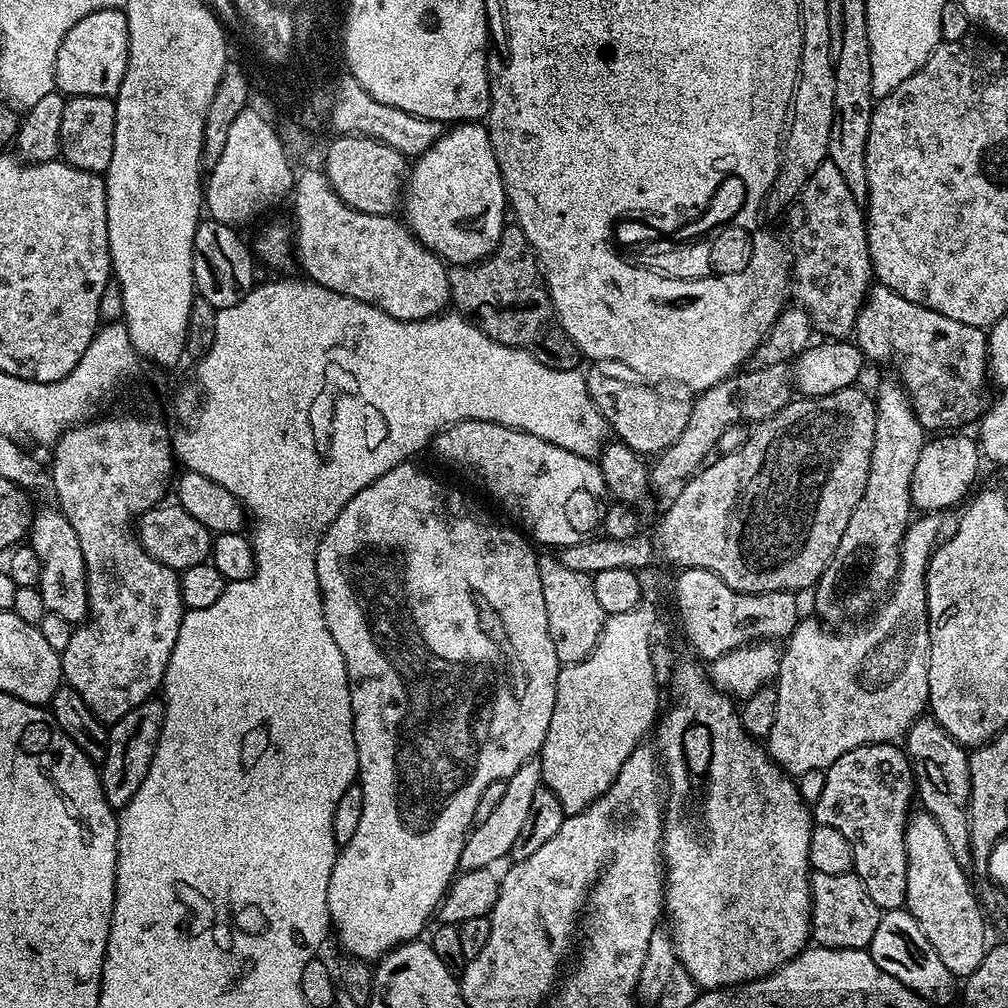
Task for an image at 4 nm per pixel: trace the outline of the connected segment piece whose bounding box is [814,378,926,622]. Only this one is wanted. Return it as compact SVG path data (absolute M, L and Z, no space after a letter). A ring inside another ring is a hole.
M899 379L882 381L877 386L876 392L874 391L874 399L876 402L874 450L870 454L870 474L866 478L866 490L862 498L858 498L858 506L854 506L850 522L846 522L846 534L842 534L842 542L838 542L838 550L832 555L832 561L820 576L820 581L814 585L817 612L815 615L824 622L836 619L859 621L873 611L872 592L887 593L896 582L896 575L900 569L900 543L908 525L914 519L910 478L914 474L914 466L918 466L918 456L922 454L926 429L918 422L912 403L908 401L908 392Z

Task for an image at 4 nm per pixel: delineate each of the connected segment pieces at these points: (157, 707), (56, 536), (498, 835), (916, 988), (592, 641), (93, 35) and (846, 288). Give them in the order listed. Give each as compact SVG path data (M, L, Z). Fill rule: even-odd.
M149 698L134 706L134 710L127 712L122 719L108 728L108 749L98 771L104 797L113 810L125 808L130 798L138 794L138 786L142 786L142 778L146 778L150 770L150 762L156 753L156 744L160 741L163 725L163 703L159 699Z
M44 506L33 515L30 529L30 546L38 554L42 574L38 585L45 609L61 615L69 624L76 626L88 615L88 587L86 566L82 562L82 546L74 526L56 506Z
M539 759L527 760L514 774L506 780L506 794L498 802L498 807L486 818L486 822L475 825L464 839L460 855L460 872L469 872L479 868L492 868L495 860L507 857L514 846L514 838L518 838L522 825L526 823L528 811L534 798L534 790L542 787Z
M895 908L884 912L878 922L878 930L874 930L874 938L868 943L867 952L874 962L890 978L898 978L912 992L917 992L924 1000L929 1000L933 1006L948 1004L958 996L958 980L950 970L946 970L942 958L930 946L926 934L918 926L918 922L904 908Z
M555 555L539 557L538 578L542 578L542 598L546 601L546 622L550 626L550 639L554 642L554 654L558 654L561 665L582 662L594 650L598 638L602 634L605 612L594 595L594 582L586 574L578 574L578 570L569 570Z
M118 8L110 10L94 10L94 14L86 14L82 22L70 26L70 30L62 38L62 46L58 46L56 59L56 86L65 97L73 96L107 96L115 97L122 86L122 78L126 74L128 61L128 27L123 11Z
M830 159L823 160L810 174L806 186L797 194L787 209L788 244L792 247L790 267L790 296L799 307L808 312L813 329L824 338L848 338L856 331L856 319L868 299L868 290L873 287L874 273L868 249L868 221L861 201L850 194L838 166Z

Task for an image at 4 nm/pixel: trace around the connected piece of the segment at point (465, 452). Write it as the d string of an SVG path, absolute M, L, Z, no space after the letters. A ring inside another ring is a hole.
M460 420L457 424L443 428L432 441L430 448L431 451L436 451L436 456L442 463L465 472L472 480L477 480L514 519L520 520L521 529L528 528L527 535L537 545L549 544L552 550L559 550L574 542L589 539L595 533L592 531L595 528L597 531L603 525L604 512L610 503L610 493L596 460L570 454L570 450L562 450L554 446L554 442L546 442L534 434L481 420Z

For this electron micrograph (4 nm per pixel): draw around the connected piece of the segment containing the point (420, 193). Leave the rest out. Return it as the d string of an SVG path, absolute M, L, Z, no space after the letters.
M453 123L430 150L415 157L402 193L402 212L403 208L408 231L449 265L475 264L491 256L506 227L506 197L483 123Z

